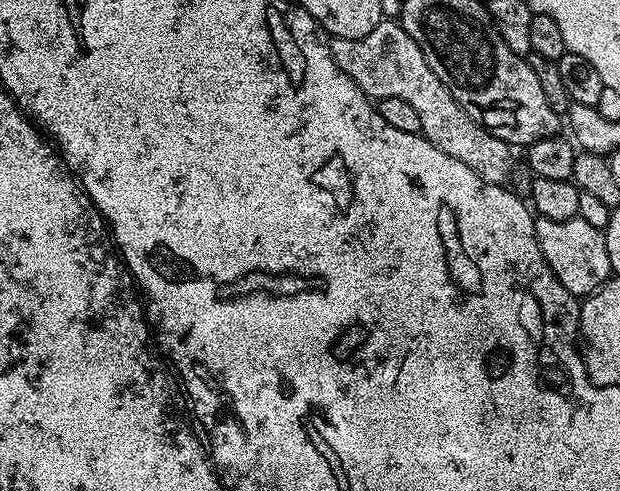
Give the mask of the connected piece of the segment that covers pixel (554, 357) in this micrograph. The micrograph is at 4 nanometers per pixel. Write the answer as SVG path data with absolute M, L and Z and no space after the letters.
M537 305L537 313L521 313L513 325L533 341L533 353L537 353L537 365L545 369L541 373L541 381L545 381L545 389L549 393L557 393L557 397L569 397L577 385L594 385L587 375L585 364L581 362L581 354L575 342L579 337L581 324L581 307L578 305Z

